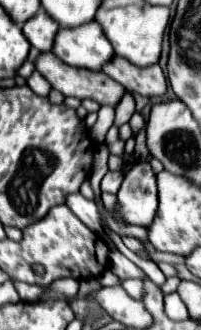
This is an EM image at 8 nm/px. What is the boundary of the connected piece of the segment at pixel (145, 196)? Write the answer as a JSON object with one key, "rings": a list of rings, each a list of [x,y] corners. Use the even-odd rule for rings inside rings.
{"rings":[[[135,163],[125,175],[117,193],[115,211],[129,225],[151,225],[157,213],[157,183],[149,163]]]}

